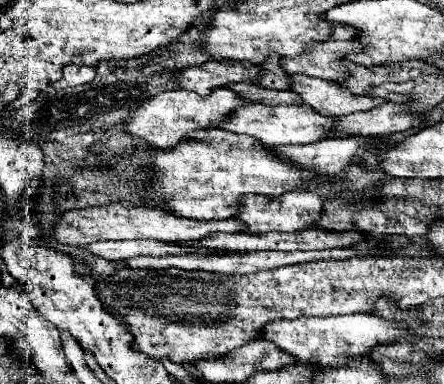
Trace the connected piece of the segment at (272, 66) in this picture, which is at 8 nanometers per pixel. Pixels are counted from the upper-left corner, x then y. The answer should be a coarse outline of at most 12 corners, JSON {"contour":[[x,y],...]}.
{"contour":[[271,54],[261,66],[259,86],[289,90],[291,76],[279,66],[283,56]]}

